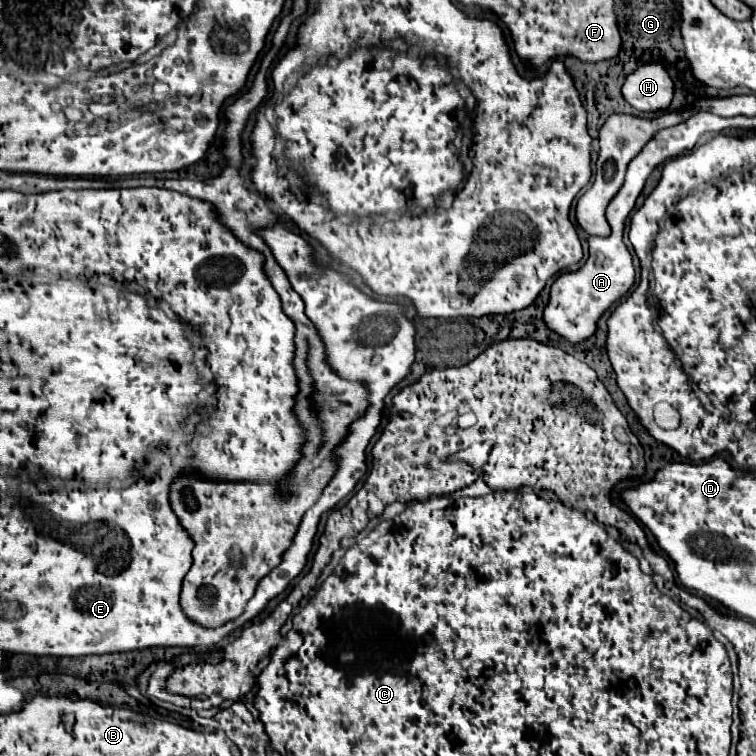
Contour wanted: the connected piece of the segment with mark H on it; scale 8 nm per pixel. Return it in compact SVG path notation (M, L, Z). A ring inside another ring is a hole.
M661 61L643 63L623 83L623 97L641 113L663 111L673 99L673 81Z

